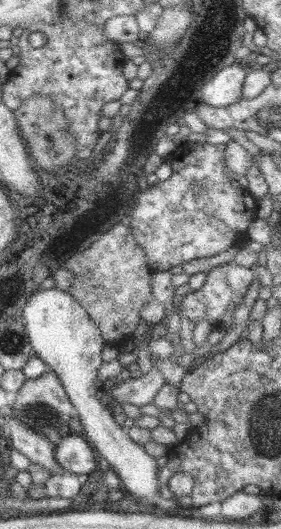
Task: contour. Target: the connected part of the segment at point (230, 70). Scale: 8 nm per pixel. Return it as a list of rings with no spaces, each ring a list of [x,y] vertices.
[[[240,62],[224,63],[201,88],[201,103],[213,107],[225,107],[243,99],[241,90],[247,74],[247,66]]]

